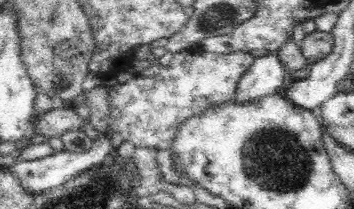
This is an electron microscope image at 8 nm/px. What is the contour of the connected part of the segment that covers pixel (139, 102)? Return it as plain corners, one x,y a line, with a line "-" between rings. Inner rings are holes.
198,48
178,51
168,65
161,66
153,77
135,75
109,90
109,130
111,146
117,149
124,142
139,148
169,150
183,121
205,113
209,107
233,100
241,75
256,53
209,53

